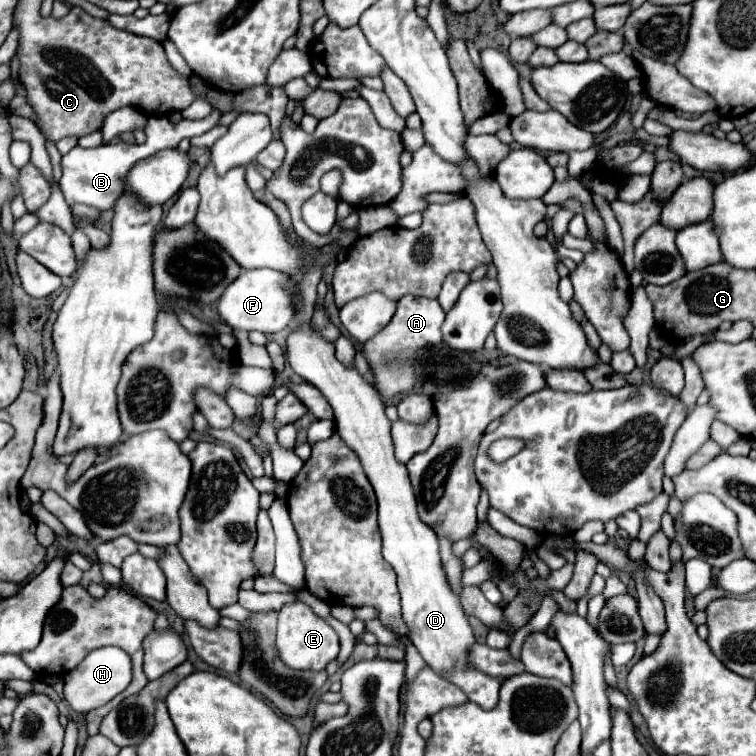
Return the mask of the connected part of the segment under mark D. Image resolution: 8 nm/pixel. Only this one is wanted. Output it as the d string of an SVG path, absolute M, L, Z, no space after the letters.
M310 324L298 326L288 336L286 356L292 370L308 384L316 386L334 410L334 424L340 438L348 448L356 452L362 468L378 498L378 526L382 534L382 556L394 568L398 576L398 590L402 596L402 618L410 632L410 642L418 648L426 664L438 674L450 672L450 682L458 684L470 702L490 710L498 702L500 680L484 676L476 670L466 670L466 652L474 642L468 616L456 594L448 588L440 554L438 538L428 524L424 524L416 512L414 490L406 472L406 466L396 460L390 438L392 422L384 414L384 402L376 394L376 388L358 374L354 368L344 368L334 356L334 344L322 340L312 332Z

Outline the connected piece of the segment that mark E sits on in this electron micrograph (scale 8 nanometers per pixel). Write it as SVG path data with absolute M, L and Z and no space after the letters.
M300 600L284 604L278 612L278 638L276 646L284 664L296 670L322 670L326 664L338 656L340 642L336 630L320 616L312 612L312 608Z

